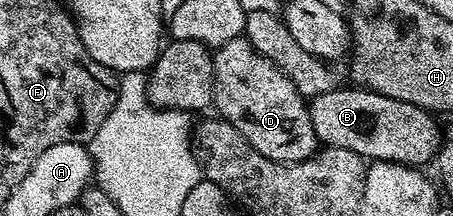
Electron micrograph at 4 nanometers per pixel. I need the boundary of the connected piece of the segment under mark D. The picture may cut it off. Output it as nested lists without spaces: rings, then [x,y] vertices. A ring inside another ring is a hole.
[[[245,37],[225,41],[214,52],[212,89],[213,107],[218,118],[229,121],[257,153],[282,163],[308,159],[317,150],[317,140],[310,123],[304,96],[287,80],[283,72],[253,49]]]

